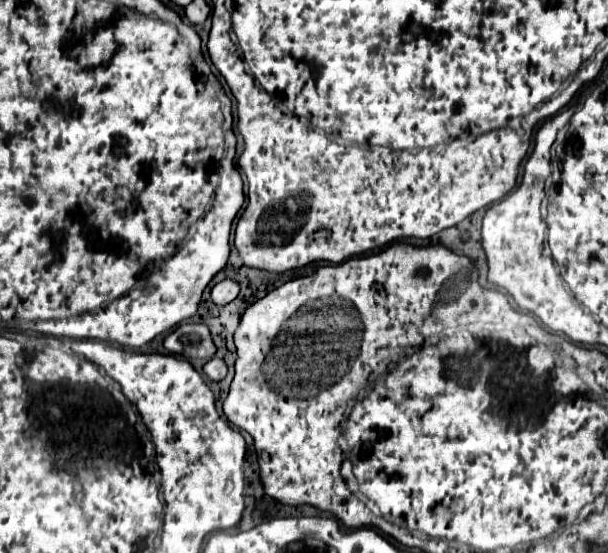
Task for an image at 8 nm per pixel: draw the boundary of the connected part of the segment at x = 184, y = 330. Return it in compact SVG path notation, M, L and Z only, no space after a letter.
M180 324L164 338L164 348L170 354L190 358L212 358L216 346L204 324Z

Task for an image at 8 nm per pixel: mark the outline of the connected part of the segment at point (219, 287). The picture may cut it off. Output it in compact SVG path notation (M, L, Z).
M226 278L226 280L218 282L218 284L210 290L210 298L212 298L212 302L214 302L214 304L224 306L224 304L232 302L232 300L238 296L238 292L240 292L238 282L234 282L234 280L228 280L228 278Z

